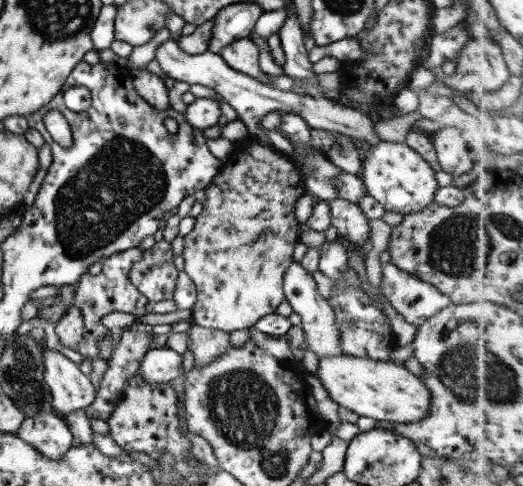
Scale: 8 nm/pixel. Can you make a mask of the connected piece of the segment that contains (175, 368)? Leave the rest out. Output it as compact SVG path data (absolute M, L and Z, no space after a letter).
M170 348L152 349L144 355L137 377L148 384L169 383L179 377L183 357Z

